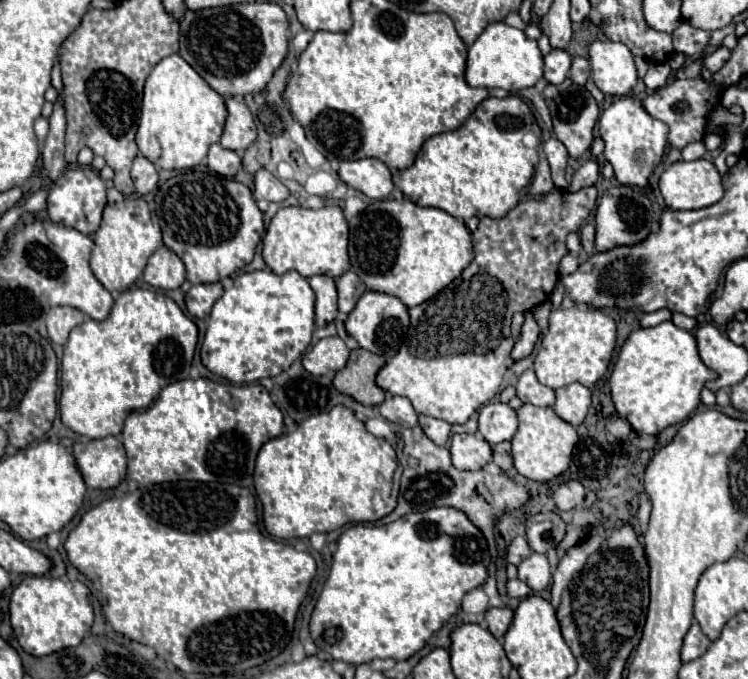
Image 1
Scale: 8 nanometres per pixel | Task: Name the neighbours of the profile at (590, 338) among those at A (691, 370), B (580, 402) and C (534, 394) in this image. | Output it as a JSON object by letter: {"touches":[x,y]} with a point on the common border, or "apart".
{"A":{"touches":[611,364]},"B":{"touches":[574,382]},"C":{"touches":[541,382]}}

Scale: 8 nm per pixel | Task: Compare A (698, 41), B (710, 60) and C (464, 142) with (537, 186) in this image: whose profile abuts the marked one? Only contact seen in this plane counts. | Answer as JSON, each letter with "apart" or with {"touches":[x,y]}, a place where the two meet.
{"A":"apart","B":"apart","C":{"touches":[534,171]}}

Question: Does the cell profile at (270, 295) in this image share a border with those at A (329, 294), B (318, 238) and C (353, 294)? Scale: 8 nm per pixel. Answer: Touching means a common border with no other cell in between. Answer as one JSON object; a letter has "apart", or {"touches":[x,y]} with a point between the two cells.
{"A":{"touches":[314,300]},"B":{"touches":[287,271]},"C":"apart"}

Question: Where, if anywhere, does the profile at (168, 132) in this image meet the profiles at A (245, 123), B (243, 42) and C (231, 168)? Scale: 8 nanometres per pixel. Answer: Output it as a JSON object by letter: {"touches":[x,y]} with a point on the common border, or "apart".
{"A":{"touches":[225,119]},"B":{"touches":[200,76]},"C":{"touches":[208,149]}}

